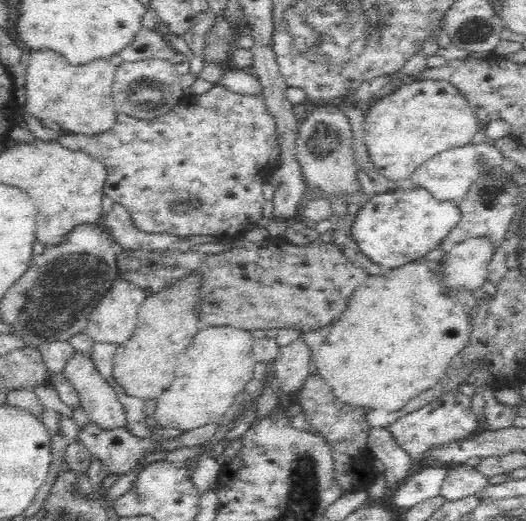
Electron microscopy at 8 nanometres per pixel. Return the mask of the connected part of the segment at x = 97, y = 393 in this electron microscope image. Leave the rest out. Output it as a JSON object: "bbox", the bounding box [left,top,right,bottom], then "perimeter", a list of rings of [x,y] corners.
{"bbox":[63,352,126,429],"perimeter":[[[75,352],[65,365],[63,374],[77,390],[81,407],[90,421],[103,429],[126,427],[125,408],[115,390],[95,367],[90,353]]]}

